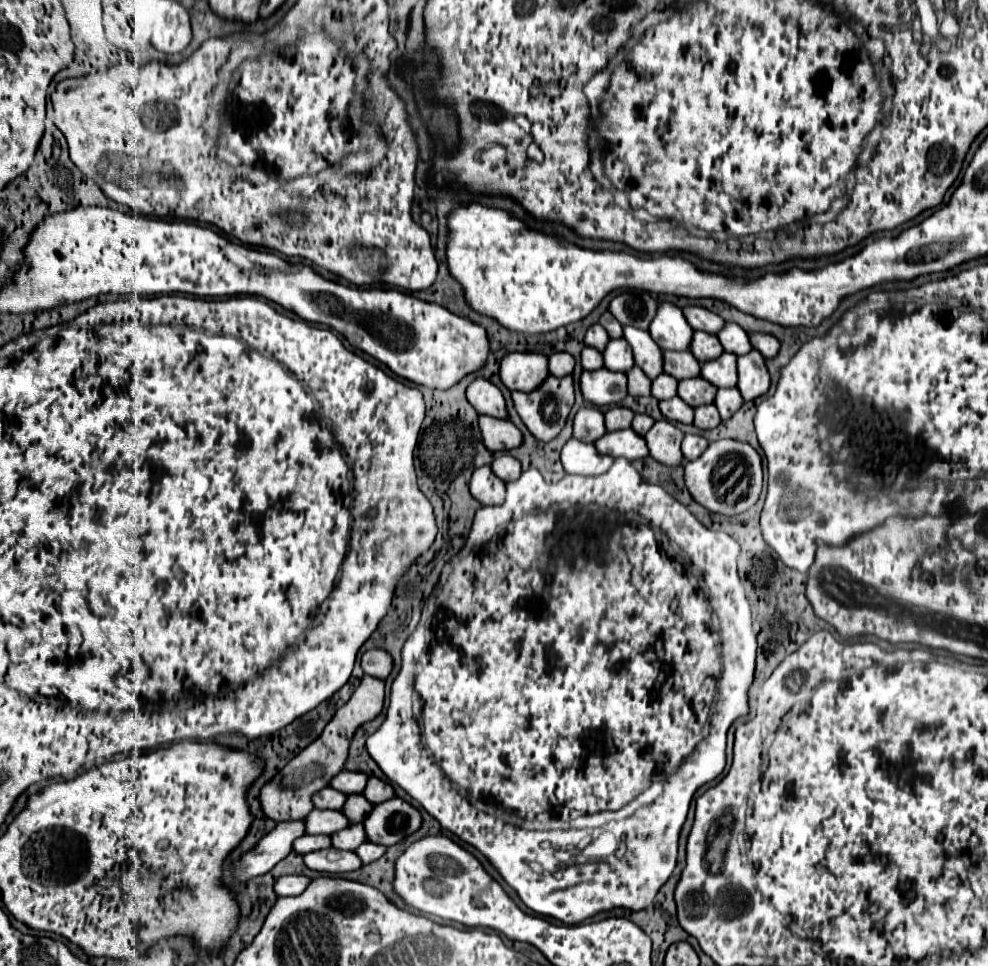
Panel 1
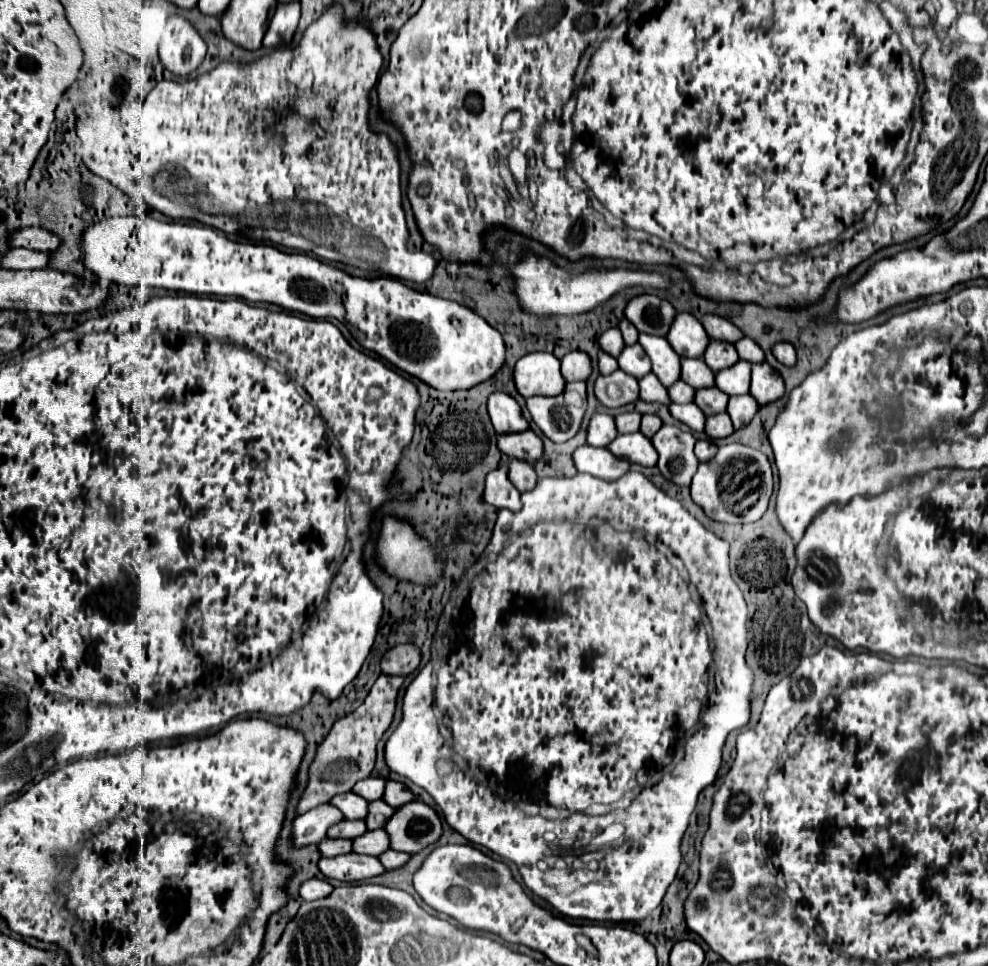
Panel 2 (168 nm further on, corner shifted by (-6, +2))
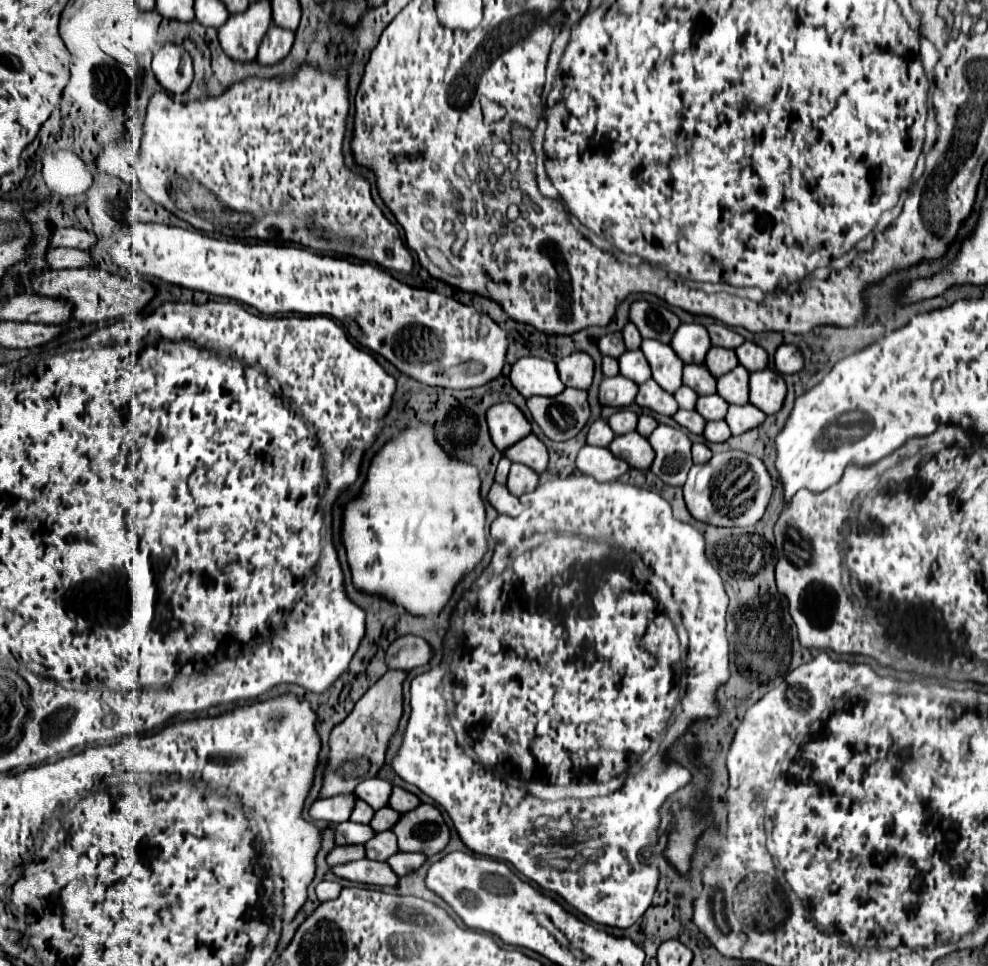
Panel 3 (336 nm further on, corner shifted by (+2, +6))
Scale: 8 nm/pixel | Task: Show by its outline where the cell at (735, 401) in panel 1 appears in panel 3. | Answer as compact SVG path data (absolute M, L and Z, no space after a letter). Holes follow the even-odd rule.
M730 404L728 406L728 414L726 414L726 422L732 430L732 436L738 436L754 426L758 426L760 422L764 422L764 412L758 410L756 406L752 404L744 404L744 406L736 406L736 404Z

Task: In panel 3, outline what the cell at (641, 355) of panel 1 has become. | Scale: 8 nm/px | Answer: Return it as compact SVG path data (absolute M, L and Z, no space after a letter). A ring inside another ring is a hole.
M642 340L640 350L644 352L650 368L652 378L670 394L674 394L682 386L682 360L670 348L670 344L656 342L656 340Z

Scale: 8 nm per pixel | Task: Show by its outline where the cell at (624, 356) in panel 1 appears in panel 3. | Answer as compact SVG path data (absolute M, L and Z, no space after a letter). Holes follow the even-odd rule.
M626 350L618 358L618 362L620 362L620 374L630 378L632 382L642 384L644 380L650 378L650 366L648 366L648 362L640 350L634 350L634 352Z

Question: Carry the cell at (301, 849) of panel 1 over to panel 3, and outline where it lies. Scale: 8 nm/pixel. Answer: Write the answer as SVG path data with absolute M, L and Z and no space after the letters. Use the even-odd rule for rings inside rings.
M334 846L332 852L326 856L328 866L350 862L350 860L360 860L364 858L364 846Z

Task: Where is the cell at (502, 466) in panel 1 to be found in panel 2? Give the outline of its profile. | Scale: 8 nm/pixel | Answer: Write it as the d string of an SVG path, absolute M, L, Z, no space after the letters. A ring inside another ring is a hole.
M510 460L508 478L520 492L532 490L536 486L536 480L538 480L538 476L534 472L534 466L524 462L524 460Z

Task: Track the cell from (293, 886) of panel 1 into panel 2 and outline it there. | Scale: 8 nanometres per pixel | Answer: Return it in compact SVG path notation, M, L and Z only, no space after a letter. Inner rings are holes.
M314 878L314 880L308 880L308 882L302 884L300 896L304 900L320 900L320 898L326 898L328 894L332 894L332 890L334 890L332 884L328 884L326 880L316 880Z

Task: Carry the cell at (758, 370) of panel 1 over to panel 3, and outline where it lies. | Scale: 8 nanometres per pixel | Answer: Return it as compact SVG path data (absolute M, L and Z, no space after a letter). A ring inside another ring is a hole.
M770 368L750 374L750 402L764 414L774 414L782 408L786 384L782 376Z

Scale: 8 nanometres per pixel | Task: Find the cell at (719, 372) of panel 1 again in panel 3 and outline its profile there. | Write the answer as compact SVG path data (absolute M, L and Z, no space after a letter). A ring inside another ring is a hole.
M736 366L728 374L718 378L718 394L728 404L744 404L748 402L748 376L750 372L744 366Z

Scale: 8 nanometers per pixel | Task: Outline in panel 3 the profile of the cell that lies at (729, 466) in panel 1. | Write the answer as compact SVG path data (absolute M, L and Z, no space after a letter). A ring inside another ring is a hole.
M728 450L714 454L706 464L694 464L684 484L684 500L690 514L712 526L752 526L756 524L772 496L772 480L760 458Z

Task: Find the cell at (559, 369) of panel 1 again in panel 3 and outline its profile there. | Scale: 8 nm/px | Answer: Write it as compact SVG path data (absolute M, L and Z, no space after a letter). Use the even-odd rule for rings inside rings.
M572 352L570 356L564 356L556 366L558 366L560 380L566 386L588 390L588 386L592 384L594 362L592 362L592 358L588 354L584 354L584 352Z

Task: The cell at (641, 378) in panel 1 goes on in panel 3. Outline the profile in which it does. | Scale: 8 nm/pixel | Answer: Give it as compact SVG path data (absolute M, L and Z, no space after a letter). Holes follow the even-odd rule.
M646 380L644 384L640 384L636 404L650 408L658 414L666 414L666 416L672 416L678 410L674 396L668 394L666 390L660 390L660 386L656 386L656 382L652 382L652 380Z

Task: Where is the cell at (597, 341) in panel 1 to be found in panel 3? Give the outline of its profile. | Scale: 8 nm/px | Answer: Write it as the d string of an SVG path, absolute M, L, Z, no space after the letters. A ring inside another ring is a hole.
M612 332L612 334L602 336L602 338L598 340L598 348L600 348L602 356L612 356L612 358L618 358L618 356L626 350L620 332Z

